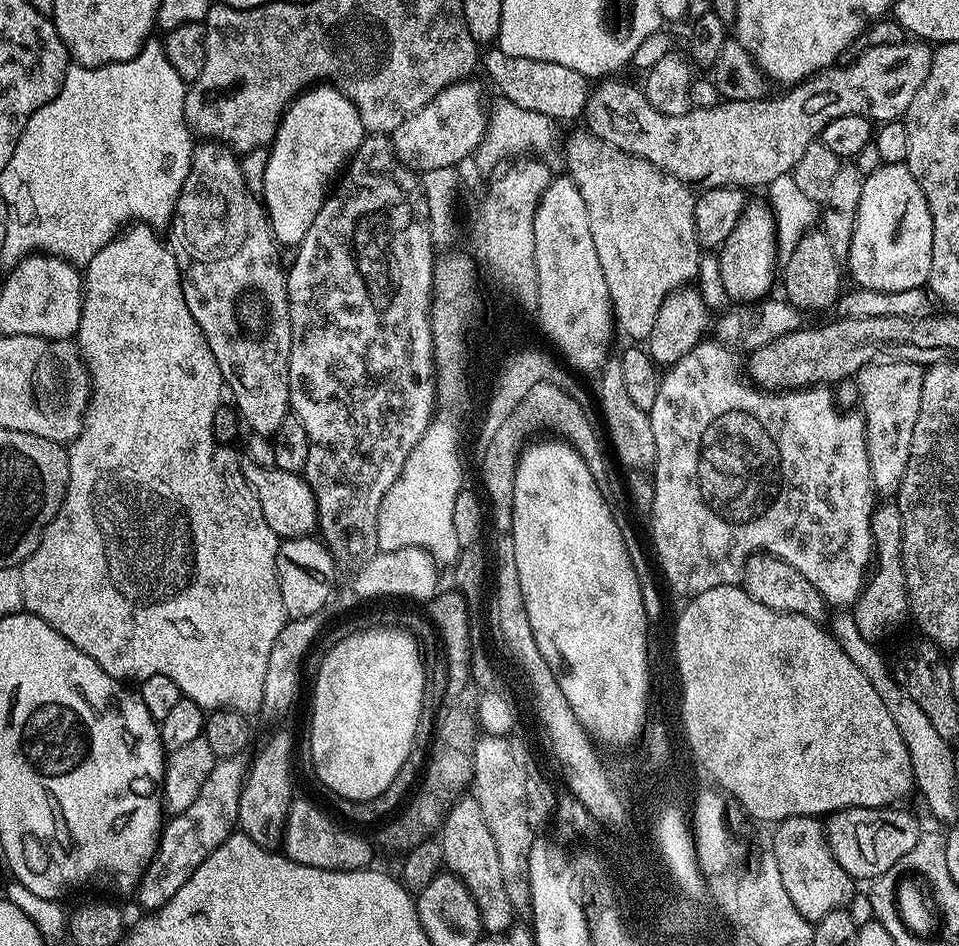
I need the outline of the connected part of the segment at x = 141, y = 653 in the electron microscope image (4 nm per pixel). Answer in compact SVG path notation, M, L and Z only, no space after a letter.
M133 223L131 226L125 227L117 235L116 239L111 240L106 246L102 246L102 250L98 250L98 254L94 254L94 258L90 258L90 262L83 269L84 301L82 302L82 318L78 322L78 330L74 340L80 349L80 355L84 357L84 362L88 366L88 375L92 378L94 406L89 407L85 415L84 429L82 429L80 435L71 444L67 445L68 489L64 495L62 506L58 510L56 517L46 526L34 554L30 554L30 558L26 558L24 563L19 565L22 586L24 587L24 608L34 613L38 618L42 618L54 630L58 630L58 634L62 634L62 638L66 638L74 646L78 646L78 650L82 650L82 654L94 658L94 662L98 662L98 666L102 670L106 670L106 674L110 674L116 680L139 682L150 678L154 674L162 674L166 678L170 678L170 682L174 682L174 686L178 686L183 699L192 700L200 708L205 710L231 708L233 712L259 713L264 702L262 682L266 682L266 662L270 658L270 649L274 646L274 638L278 638L282 626L288 620L286 610L282 606L282 594L278 590L278 578L276 577L276 555L280 549L280 540L274 534L274 530L270 530L270 526L266 526L266 518L262 518L262 506L258 506L258 498L246 482L242 460L236 457L235 447L229 446L227 443L217 443L215 434L212 433L214 412L222 403L220 391L223 393L226 385L220 373L218 362L214 362L214 354L210 354L210 346L206 342L204 332L198 326L198 322L194 322L194 318L186 306L186 298L182 294L182 286L180 285L178 262L174 258L172 249L161 237L160 241L156 236L159 236L157 229L147 224Z

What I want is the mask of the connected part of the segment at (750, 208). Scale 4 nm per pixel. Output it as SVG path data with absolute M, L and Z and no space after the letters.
M761 201L747 203L738 225L734 226L718 252L717 260L725 295L738 304L756 304L765 299L771 293L769 291L774 282L776 255L776 221L771 209Z

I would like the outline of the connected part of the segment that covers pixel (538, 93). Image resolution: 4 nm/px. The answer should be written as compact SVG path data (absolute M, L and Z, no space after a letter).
M498 46L489 47L482 56L482 68L498 88L500 96L516 106L534 110L550 120L572 120L585 113L590 95L589 79L572 67L536 58L515 58L501 52Z

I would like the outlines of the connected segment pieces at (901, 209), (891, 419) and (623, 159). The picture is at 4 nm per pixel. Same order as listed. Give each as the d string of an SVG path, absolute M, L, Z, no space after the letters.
M907 163L881 164L874 174L863 177L846 268L852 271L859 287L879 292L914 290L929 283L932 274L930 206Z
M893 360L868 364L854 377L858 404L866 426L872 487L881 497L895 497L900 491L902 474L906 474L906 462L910 462L910 442L914 438L914 422L918 422L918 406L922 406L924 374L925 369L919 364Z
M583 135L570 137L564 148L564 160L568 163L566 172L578 186L582 202L586 202L590 238L594 238L598 262L602 262L615 327L619 335L621 332L632 339L629 341L644 342L654 330L662 302L666 302L668 295L677 288L691 285L700 275L702 249L694 230L696 196L689 185L666 174L658 166L626 154L594 135Z

